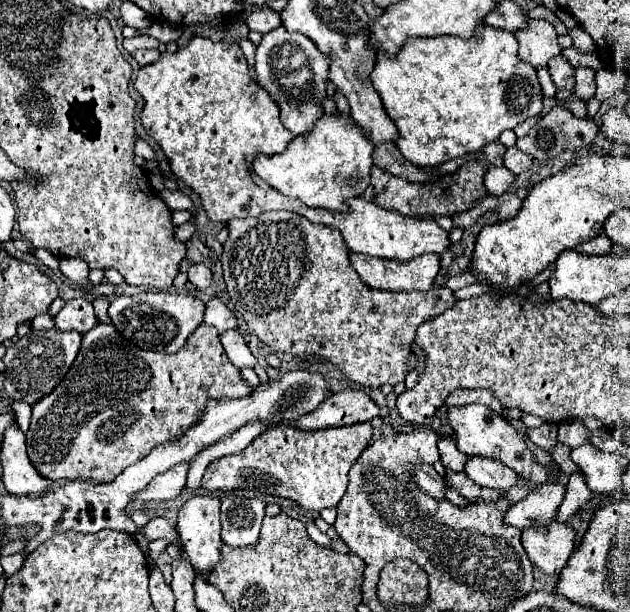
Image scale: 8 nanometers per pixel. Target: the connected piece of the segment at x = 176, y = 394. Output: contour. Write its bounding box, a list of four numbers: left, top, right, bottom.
[26,324,250,482]

